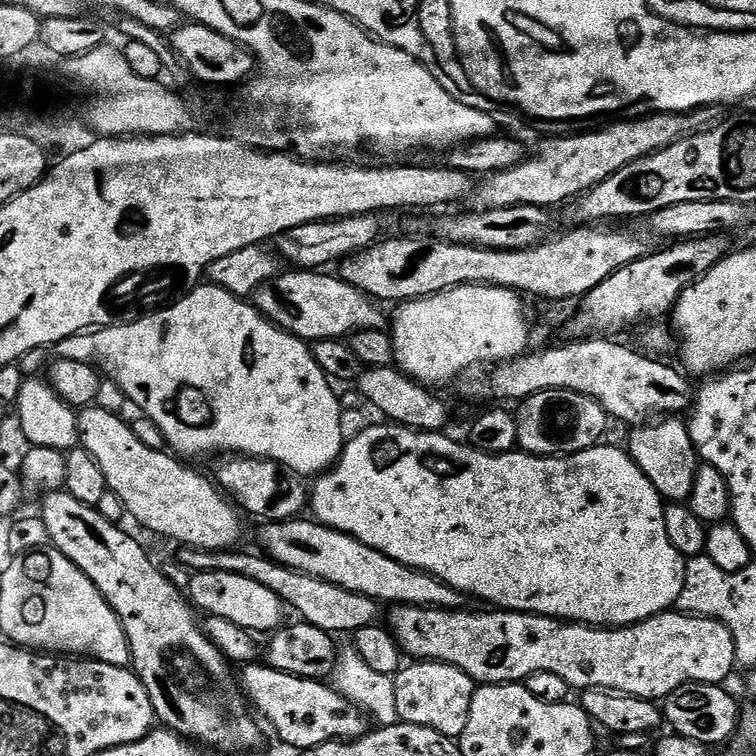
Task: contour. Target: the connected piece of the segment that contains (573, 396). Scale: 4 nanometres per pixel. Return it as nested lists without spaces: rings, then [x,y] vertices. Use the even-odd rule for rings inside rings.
[[[546,390],[528,397],[519,405],[520,409],[515,409],[516,426],[518,436],[516,442],[519,451],[528,452],[531,456],[572,456],[576,452],[581,452],[587,448],[595,448],[601,443],[604,431],[610,425],[610,417],[606,410],[594,398],[586,398],[577,392],[570,390]]]

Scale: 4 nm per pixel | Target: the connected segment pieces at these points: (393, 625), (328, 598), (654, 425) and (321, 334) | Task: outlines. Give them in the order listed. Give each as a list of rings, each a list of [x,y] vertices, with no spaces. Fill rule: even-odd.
[[[398,604],[386,612],[386,627],[400,644],[401,653],[413,661],[437,660],[458,666],[471,680],[485,684],[515,684],[527,681],[530,674],[549,672],[568,683],[569,689],[607,688],[647,700],[663,701],[678,686],[686,683],[723,685],[724,679],[736,668],[734,638],[720,620],[690,616],[679,610],[660,612],[648,620],[629,624],[627,628],[593,628],[550,616],[532,616],[528,612],[484,610],[447,612],[444,608],[419,608]]]
[[[181,547],[179,551],[180,560],[189,568],[189,573],[229,572],[230,574],[242,574],[242,578],[254,578],[254,582],[262,582],[266,590],[274,590],[280,603],[291,611],[293,608],[301,621],[313,624],[320,630],[331,634],[338,634],[338,632],[354,634],[359,628],[377,623],[382,616],[382,608],[377,601],[366,598],[362,594],[354,594],[350,590],[342,590],[342,586],[334,586],[322,578],[296,572],[293,568],[282,566],[277,560],[269,560],[263,554],[255,556],[252,552],[240,552],[241,550],[207,552],[201,548],[185,547]]]
[[[660,418],[655,422],[645,422],[631,429],[632,437],[626,443],[626,451],[631,456],[632,461],[650,478],[654,490],[658,490],[660,499],[665,502],[684,502],[694,488],[694,478],[698,467],[698,457],[696,447],[688,433],[688,425],[680,418]]]
[[[284,270],[277,275],[276,279],[269,282],[269,284],[263,284],[257,292],[252,293],[250,297],[250,303],[253,304],[258,311],[265,316],[272,324],[277,324],[282,330],[286,330],[292,336],[297,336],[298,339],[305,342],[315,342],[317,340],[340,340],[341,338],[347,338],[361,328],[362,330],[370,330],[372,328],[383,329],[386,324],[386,316],[380,313],[381,305],[377,301],[373,300],[371,296],[364,295],[363,292],[358,291],[354,286],[350,286],[346,281],[341,280],[339,275],[329,273],[324,270]]]

